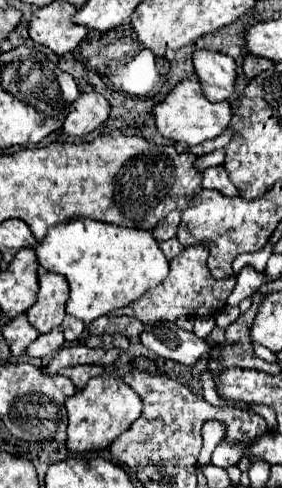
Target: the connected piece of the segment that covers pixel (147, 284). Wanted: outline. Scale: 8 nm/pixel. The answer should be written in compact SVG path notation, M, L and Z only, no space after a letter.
M71 219L49 227L35 251L41 267L67 279L71 287L67 313L83 323L129 305L151 287L163 283L169 273L169 261L151 231L109 227L109 223L93 223L93 219Z

